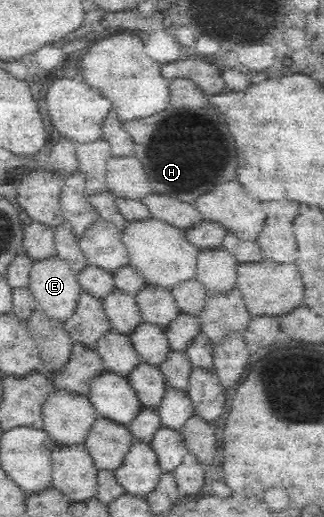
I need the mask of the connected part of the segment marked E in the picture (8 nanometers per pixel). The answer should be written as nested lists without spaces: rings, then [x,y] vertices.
[[[55,256],[31,262],[28,287],[37,307],[62,321],[73,314],[81,289],[67,262]]]

